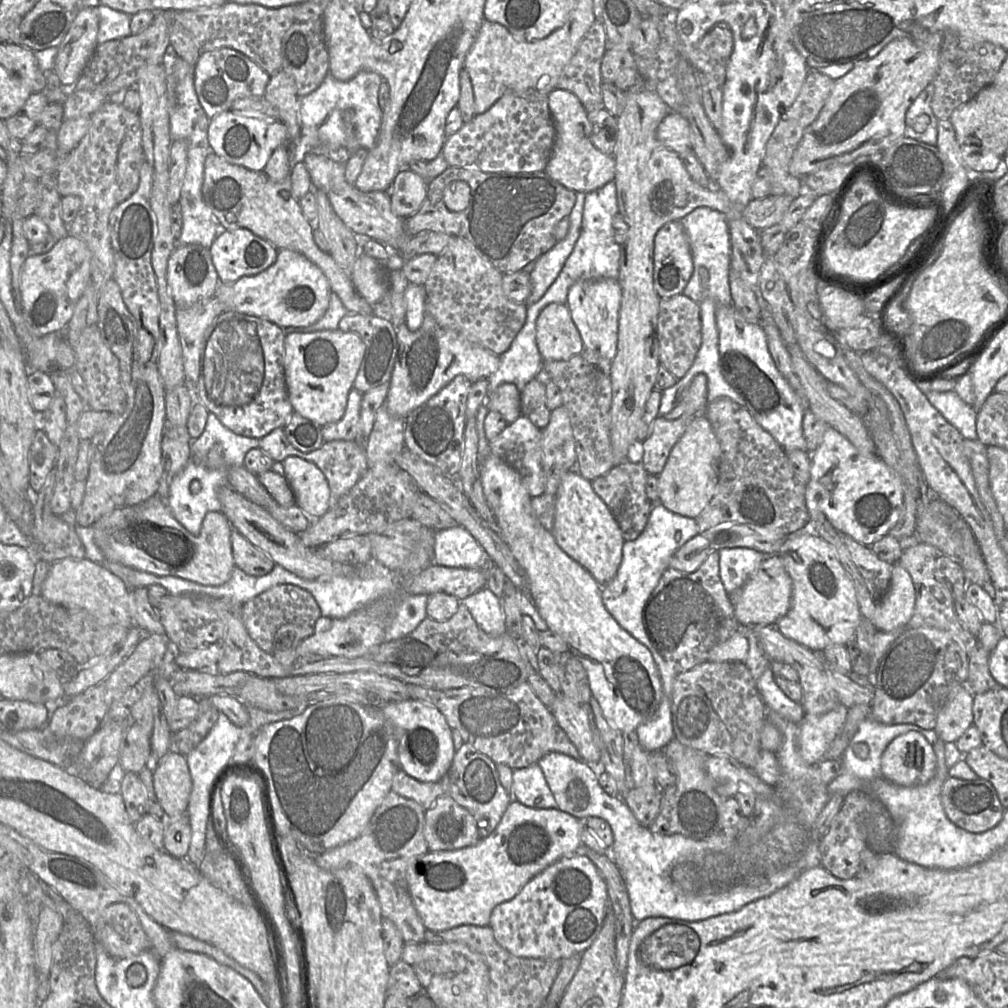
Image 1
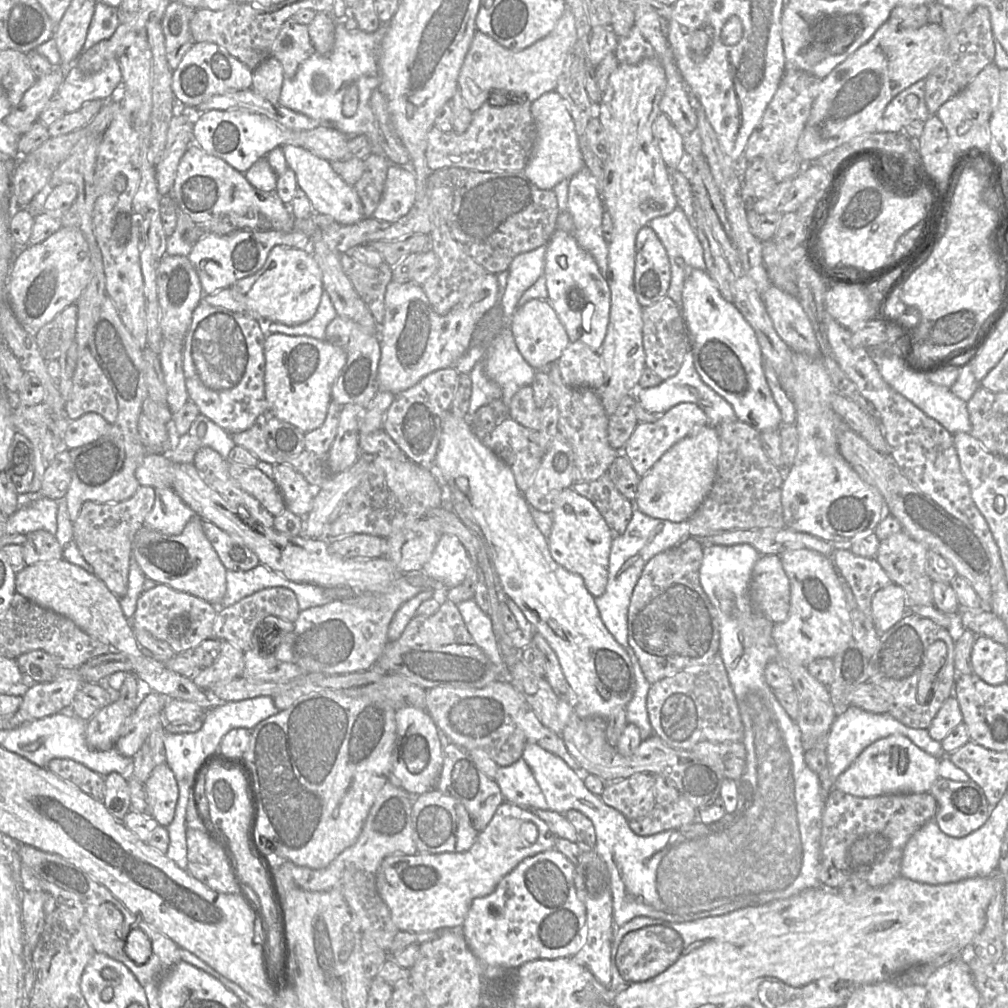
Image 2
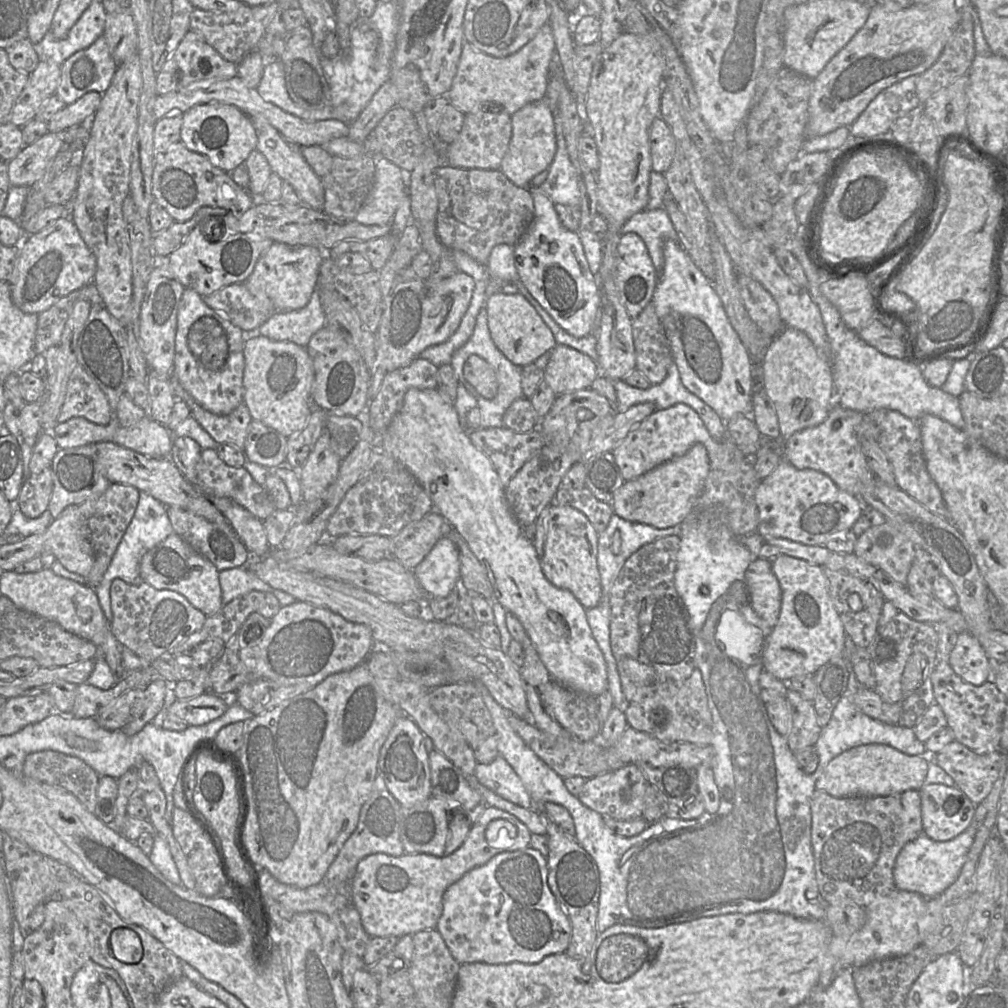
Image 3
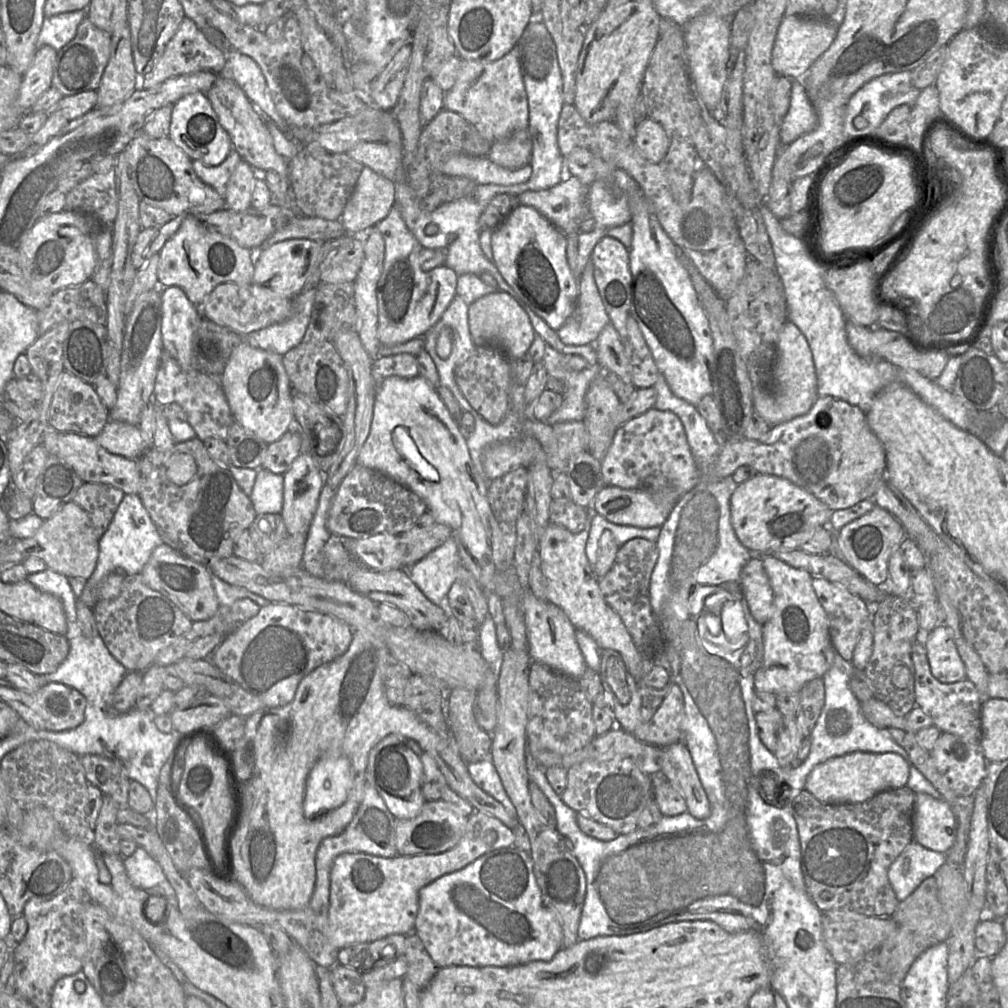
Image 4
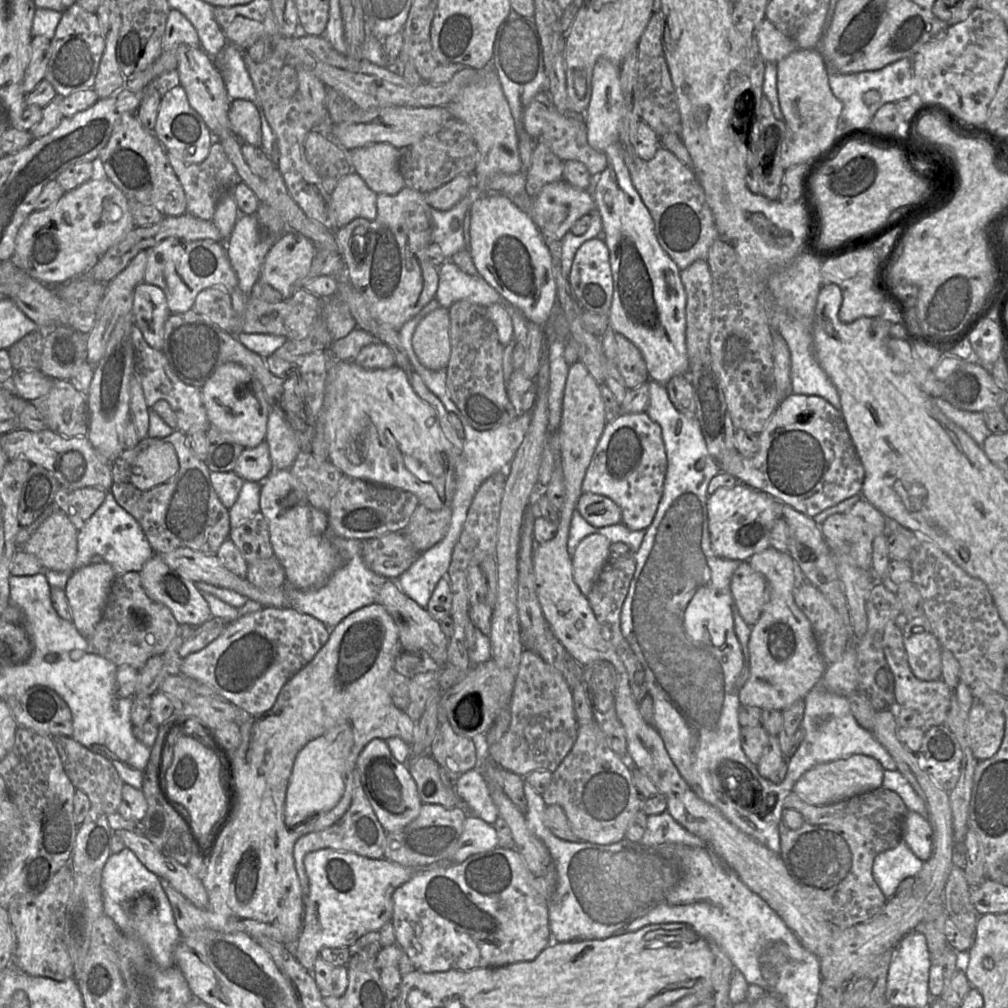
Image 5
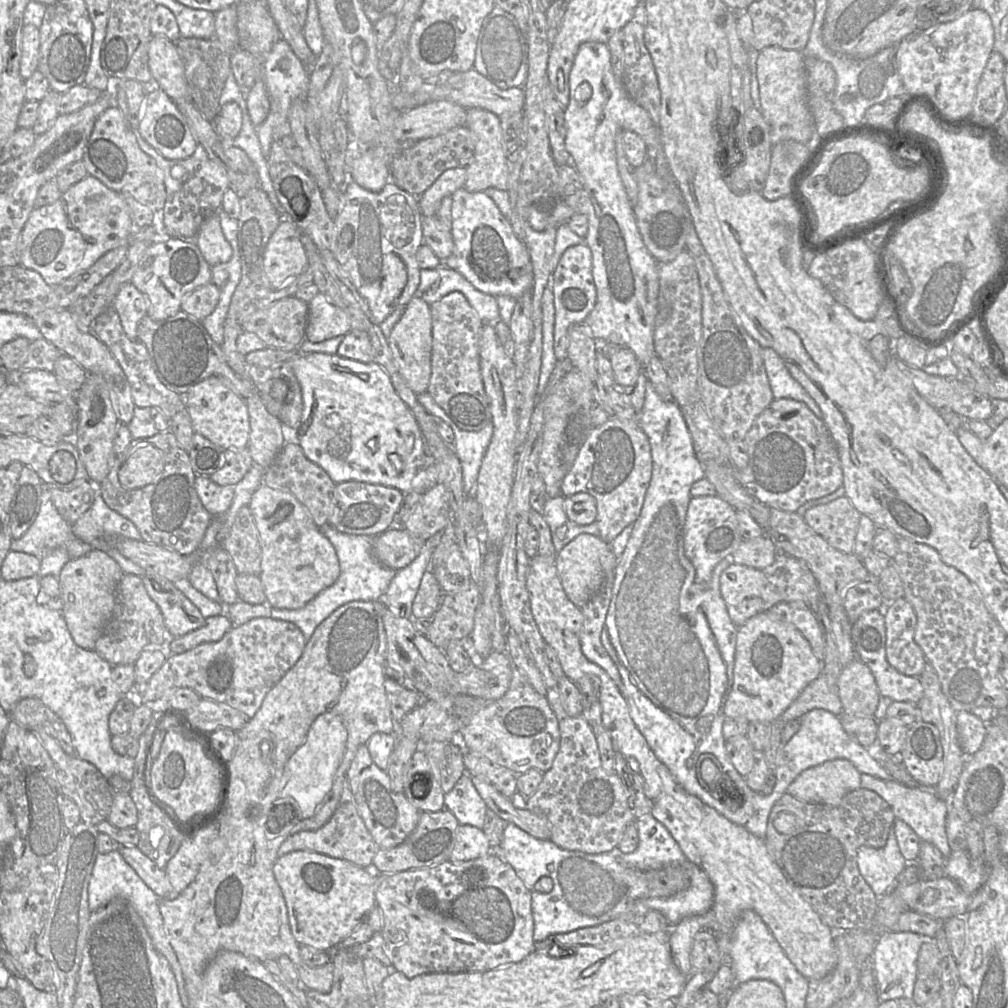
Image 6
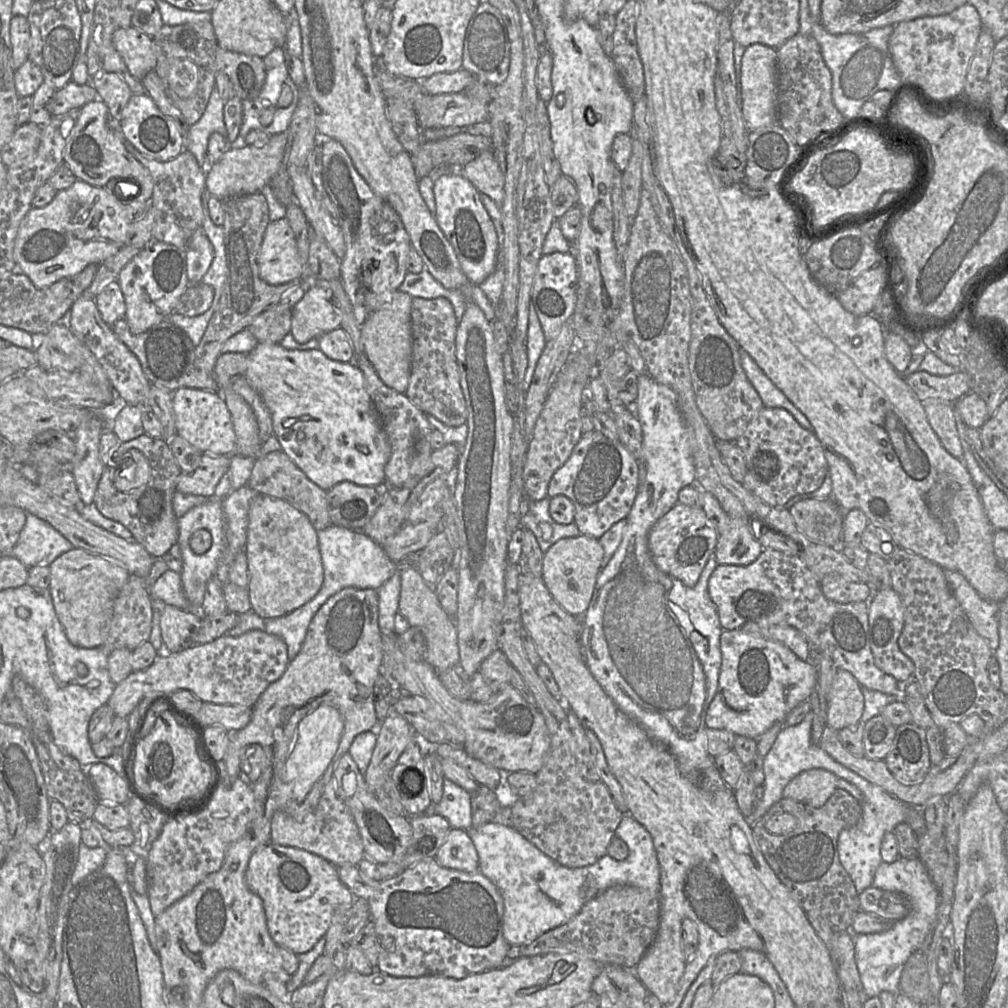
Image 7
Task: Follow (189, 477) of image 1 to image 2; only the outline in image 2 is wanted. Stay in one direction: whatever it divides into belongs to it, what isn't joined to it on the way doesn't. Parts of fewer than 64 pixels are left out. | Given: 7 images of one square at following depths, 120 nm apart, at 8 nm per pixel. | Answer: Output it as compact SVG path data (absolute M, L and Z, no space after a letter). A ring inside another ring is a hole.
M200 413L188 432L179 436L176 449L166 451L162 455L176 463L190 464L193 463L194 456L200 448L209 447L228 459L230 451L236 445L231 433ZM155 488L154 506L142 526L166 535L179 535L195 515L174 490Z

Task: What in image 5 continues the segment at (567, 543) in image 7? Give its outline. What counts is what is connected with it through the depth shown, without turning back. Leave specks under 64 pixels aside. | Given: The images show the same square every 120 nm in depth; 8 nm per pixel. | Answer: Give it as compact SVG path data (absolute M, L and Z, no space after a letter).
M601 534L585 537L571 555L573 580L587 596L607 560L611 542Z

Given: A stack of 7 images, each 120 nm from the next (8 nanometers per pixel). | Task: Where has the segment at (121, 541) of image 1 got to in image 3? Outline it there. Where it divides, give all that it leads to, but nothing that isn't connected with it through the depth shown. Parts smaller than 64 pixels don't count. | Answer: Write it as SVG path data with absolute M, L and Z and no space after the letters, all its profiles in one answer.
M171 534L143 555L139 577L157 590L171 590L183 595L207 617L218 613L223 606L218 569L177 534Z

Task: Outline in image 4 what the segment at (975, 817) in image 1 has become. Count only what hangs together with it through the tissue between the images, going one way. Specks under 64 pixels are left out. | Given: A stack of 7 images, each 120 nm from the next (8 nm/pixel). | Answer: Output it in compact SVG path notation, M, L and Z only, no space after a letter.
M916 794L912 826L913 841L929 850L947 853L956 841L957 818L941 798Z

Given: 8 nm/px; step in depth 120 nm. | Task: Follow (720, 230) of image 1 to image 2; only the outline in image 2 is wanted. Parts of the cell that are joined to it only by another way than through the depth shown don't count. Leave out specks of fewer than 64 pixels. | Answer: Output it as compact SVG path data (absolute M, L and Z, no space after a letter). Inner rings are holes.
M679 207L666 216L652 219L648 227L657 234L671 263L667 297L680 303L686 277L695 269L705 270L703 248L695 228ZM691 353L686 356L675 376L652 388L638 387L634 392L634 396L643 410L649 413L665 413L680 403L693 403L705 412L708 424L713 427L718 428L720 424L735 419L734 409L729 402L703 382L695 369Z

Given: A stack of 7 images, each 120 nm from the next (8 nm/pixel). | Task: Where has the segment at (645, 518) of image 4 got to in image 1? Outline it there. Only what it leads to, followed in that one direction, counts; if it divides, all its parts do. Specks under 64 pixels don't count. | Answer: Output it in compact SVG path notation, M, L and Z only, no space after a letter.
M700 414L691 422L673 447L663 471L657 475L659 504L681 516L696 518L714 496L718 484L719 441L706 415Z

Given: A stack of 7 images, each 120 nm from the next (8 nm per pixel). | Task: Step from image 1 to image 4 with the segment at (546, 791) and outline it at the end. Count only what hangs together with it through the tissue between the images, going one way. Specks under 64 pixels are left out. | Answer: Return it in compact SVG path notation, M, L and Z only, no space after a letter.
M486 758L466 765L468 773L476 785L500 802L512 814L515 814L515 809L501 783L492 761Z

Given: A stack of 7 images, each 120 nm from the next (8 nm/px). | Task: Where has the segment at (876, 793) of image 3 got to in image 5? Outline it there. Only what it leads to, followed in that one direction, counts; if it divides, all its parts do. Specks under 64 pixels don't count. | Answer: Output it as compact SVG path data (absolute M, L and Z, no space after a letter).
M852 755L812 767L795 783L793 793L810 805L827 805L881 788L884 772L881 764L874 758Z

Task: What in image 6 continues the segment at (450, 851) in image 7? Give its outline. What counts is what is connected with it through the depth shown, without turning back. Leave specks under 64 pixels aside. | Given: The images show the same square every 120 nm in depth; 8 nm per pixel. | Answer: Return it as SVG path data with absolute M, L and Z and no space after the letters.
M460 824L448 861L460 863L480 858L487 855L490 850L490 843L481 828Z

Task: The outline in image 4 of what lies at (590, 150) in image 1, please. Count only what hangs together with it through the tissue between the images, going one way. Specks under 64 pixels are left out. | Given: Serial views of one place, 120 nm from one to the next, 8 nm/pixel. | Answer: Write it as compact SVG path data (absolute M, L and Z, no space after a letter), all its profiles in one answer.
M527 129L517 130L506 139L493 143L488 159L501 167L516 170L530 164L532 147L532 137Z

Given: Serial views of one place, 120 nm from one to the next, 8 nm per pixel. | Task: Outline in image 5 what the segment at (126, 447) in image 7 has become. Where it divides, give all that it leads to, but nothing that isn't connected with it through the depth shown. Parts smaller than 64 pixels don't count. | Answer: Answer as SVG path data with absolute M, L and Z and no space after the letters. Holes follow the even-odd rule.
M176 430L164 438L145 437L138 444L125 449L112 463L110 493L116 502L141 525L155 553L170 552L177 548L189 548L205 554L216 554L229 538L229 509L220 501L210 480L211 471L189 449L185 433ZM155 443L174 444L178 460L178 472L167 482L150 490L140 490L131 482L131 469L137 455Z

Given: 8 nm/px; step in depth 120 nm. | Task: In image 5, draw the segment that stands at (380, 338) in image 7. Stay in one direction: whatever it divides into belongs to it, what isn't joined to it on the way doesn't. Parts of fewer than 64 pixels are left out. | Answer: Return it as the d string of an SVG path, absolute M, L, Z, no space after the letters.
M447 308L430 312L417 326L412 336L412 348L419 362L428 370L445 368L450 355L450 318Z

